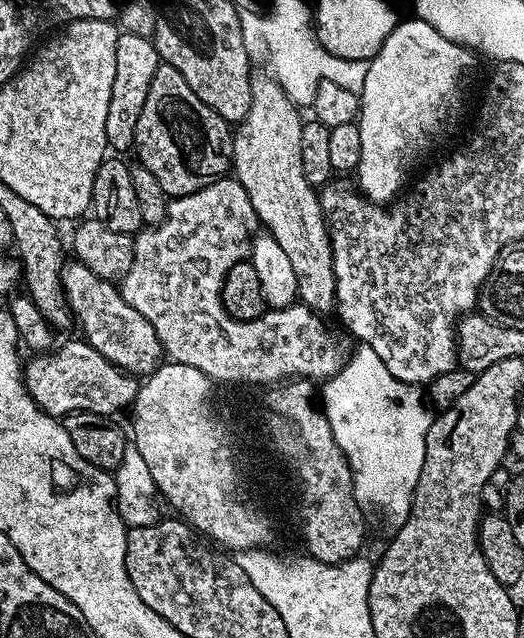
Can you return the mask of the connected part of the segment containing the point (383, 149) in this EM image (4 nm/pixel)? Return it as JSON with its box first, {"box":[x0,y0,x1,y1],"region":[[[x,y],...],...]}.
{"box":[355,18,470,204],"region":[[[410,18],[410,22],[398,21],[391,36],[383,40],[377,55],[368,59],[364,67],[365,79],[362,82],[360,79],[359,82],[361,117],[356,124],[363,152],[359,155],[355,171],[355,186],[370,202],[378,204],[394,201],[406,189],[410,181],[409,173],[416,168],[417,161],[432,148],[441,129],[448,122],[455,121],[465,106],[465,77],[469,74],[470,51],[458,42],[447,40],[447,36],[431,28],[431,24],[427,24],[422,18]]]}

